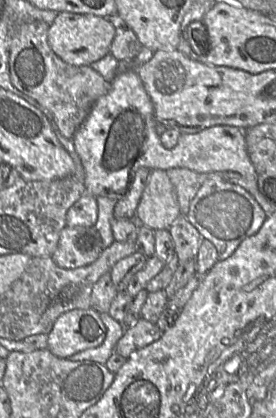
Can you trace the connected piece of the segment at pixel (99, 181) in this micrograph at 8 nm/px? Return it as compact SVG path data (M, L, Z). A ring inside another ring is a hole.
M136 70L119 72L108 91L95 102L83 124L70 138L83 167L86 193L96 198L105 196L119 200L128 191L134 175L141 168L151 170L187 168L197 173L238 173L244 179L243 187L254 197L258 195L257 174L247 152L244 130L234 126L216 125L197 133L182 134L173 148L165 148L160 141L160 135L168 128L170 127L157 120L153 103Z

